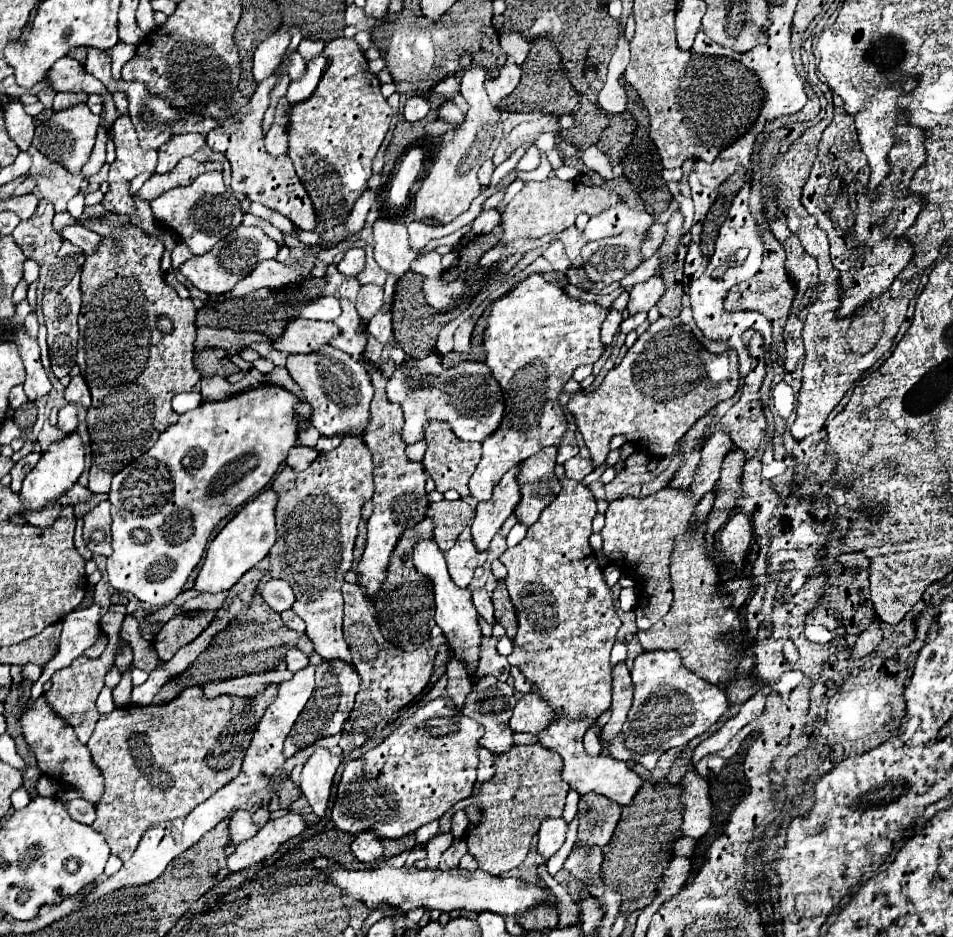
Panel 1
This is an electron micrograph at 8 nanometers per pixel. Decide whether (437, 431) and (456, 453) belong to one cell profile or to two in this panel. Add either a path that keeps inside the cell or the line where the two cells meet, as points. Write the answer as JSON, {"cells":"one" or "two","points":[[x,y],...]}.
{"cells":"one","points":[[451,447]]}

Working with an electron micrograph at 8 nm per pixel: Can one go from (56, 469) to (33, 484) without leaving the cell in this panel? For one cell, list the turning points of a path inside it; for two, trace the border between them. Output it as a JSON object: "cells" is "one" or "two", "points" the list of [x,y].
{"cells":"one","points":[[45,475]]}

